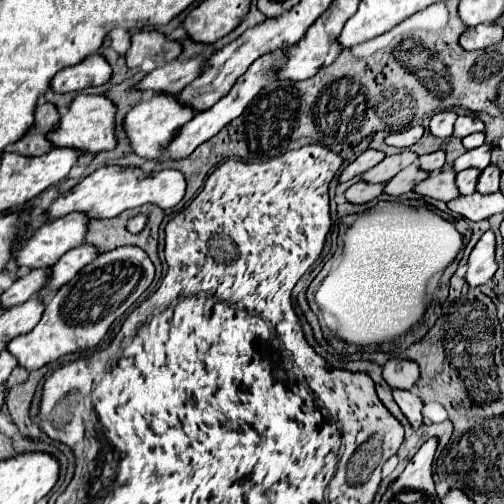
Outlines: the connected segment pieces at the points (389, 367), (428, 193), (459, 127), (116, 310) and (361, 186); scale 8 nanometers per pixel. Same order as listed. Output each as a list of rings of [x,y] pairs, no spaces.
[[[391,359],[383,365],[383,379],[391,389],[413,389],[419,379],[419,367],[407,359]]]
[[[441,169],[437,173],[429,173],[429,177],[423,179],[413,191],[423,195],[423,197],[431,197],[431,199],[439,199],[439,201],[451,201],[451,199],[459,197],[459,191],[455,185],[455,171]]]
[[[461,115],[461,117],[457,117],[457,121],[455,121],[455,129],[453,129],[453,135],[451,135],[451,137],[463,139],[463,137],[467,137],[467,135],[471,135],[471,133],[483,131],[483,127],[485,127],[485,125],[483,125],[479,119],[475,119],[475,117],[471,117],[471,115]]]
[[[127,245],[99,255],[83,267],[73,281],[55,293],[55,297],[45,305],[45,313],[35,329],[15,337],[7,345],[7,351],[17,359],[19,367],[35,371],[63,355],[79,351],[81,347],[95,347],[105,337],[111,323],[121,317],[151,285],[153,277],[155,267],[139,247]]]
[[[357,181],[353,183],[347,191],[345,191],[345,199],[353,205],[363,205],[363,203],[369,203],[373,201],[375,197],[379,197],[383,193],[383,183],[363,183],[363,181]]]

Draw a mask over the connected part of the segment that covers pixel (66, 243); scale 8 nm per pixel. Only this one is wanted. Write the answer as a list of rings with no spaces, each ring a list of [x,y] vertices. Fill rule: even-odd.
[[[71,213],[65,215],[65,219],[43,223],[33,233],[33,237],[29,237],[17,247],[17,265],[27,269],[53,267],[69,249],[83,243],[87,221],[89,219],[85,215]]]

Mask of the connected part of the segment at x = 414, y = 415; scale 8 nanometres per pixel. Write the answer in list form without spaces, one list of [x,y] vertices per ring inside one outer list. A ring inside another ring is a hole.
[[[393,391],[393,397],[403,415],[409,419],[411,427],[417,431],[421,427],[421,399],[413,391]]]

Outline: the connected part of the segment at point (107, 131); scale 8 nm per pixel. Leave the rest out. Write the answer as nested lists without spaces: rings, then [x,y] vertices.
[[[77,95],[69,111],[59,119],[57,127],[49,131],[49,141],[53,147],[69,147],[77,149],[81,153],[99,153],[115,147],[115,137],[113,137],[113,125],[115,125],[115,105],[103,97],[103,95]]]

